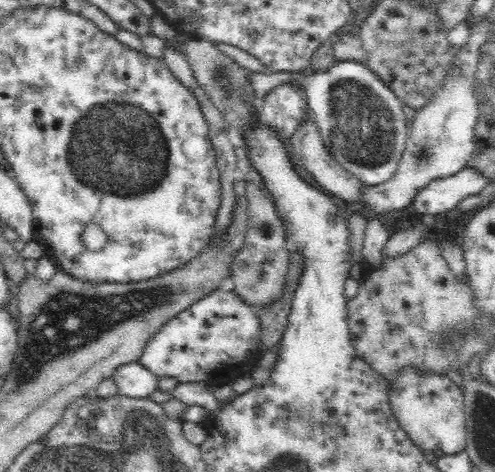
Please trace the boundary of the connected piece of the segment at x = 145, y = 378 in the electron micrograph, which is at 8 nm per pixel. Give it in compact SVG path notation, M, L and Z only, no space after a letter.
M138 362L119 367L111 378L120 396L132 399L148 398L153 391L157 390L158 378Z

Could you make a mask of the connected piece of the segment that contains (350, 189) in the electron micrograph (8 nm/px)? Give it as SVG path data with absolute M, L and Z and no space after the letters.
M304 114L300 120L294 133L289 136L293 146L293 152L300 156L302 164L306 170L309 171L315 180L326 190L330 191L336 197L341 197L346 201L354 201L356 194L358 194L358 188L360 184L363 184L358 177L348 172L341 162L338 162L327 147L325 140L323 139L322 132L318 127L317 122L307 114Z

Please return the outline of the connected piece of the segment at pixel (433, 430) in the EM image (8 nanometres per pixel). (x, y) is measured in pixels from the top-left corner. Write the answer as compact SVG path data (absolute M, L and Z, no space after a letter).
M414 370L404 371L397 381L394 386L391 386L390 403L401 428L408 433L415 446L424 452L442 450L445 455L457 455L465 451L467 449L467 420L464 416L464 393L459 390L460 385L446 375L420 377L418 373L414 373Z

